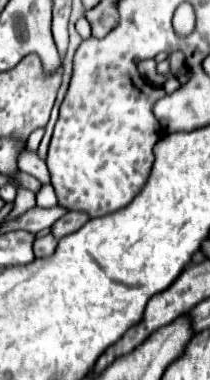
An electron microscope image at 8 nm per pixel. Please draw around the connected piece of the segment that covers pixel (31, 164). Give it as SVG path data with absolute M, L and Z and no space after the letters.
M21 152L21 156L19 156L19 170L35 176L41 184L49 184L51 182L47 164L37 156L37 152Z

